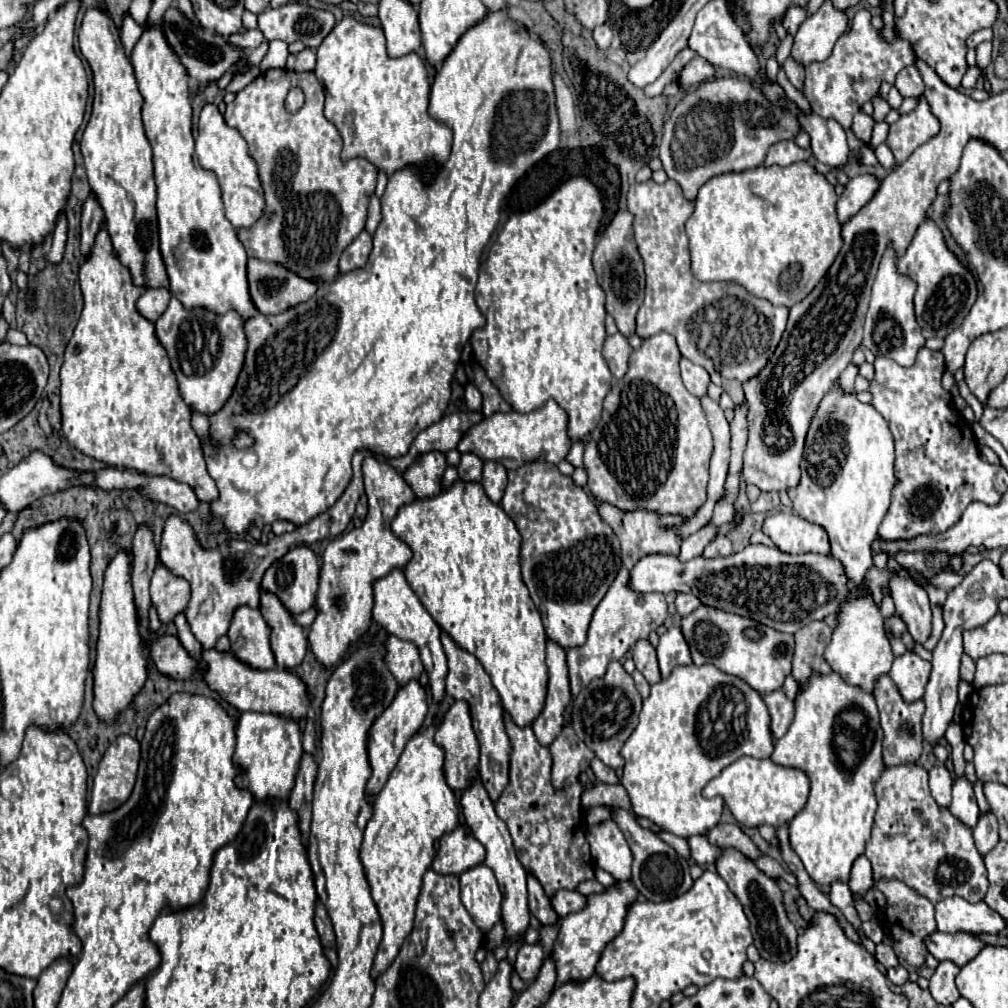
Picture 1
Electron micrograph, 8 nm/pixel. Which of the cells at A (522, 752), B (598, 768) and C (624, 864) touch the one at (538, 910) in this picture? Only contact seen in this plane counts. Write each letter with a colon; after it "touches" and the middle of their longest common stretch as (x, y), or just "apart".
A: touches (540, 884)
B: apart
C: apart

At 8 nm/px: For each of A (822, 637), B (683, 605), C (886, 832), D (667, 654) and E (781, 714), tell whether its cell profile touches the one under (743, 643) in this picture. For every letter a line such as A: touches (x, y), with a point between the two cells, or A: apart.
A: touches (792, 653)
B: touches (691, 612)
C: apart
D: touches (686, 642)
E: touches (771, 690)

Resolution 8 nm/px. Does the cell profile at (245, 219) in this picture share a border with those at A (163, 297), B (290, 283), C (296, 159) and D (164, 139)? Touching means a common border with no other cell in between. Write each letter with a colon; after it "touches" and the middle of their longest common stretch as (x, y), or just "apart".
A: apart
B: apart
C: touches (258, 173)
D: touches (218, 184)

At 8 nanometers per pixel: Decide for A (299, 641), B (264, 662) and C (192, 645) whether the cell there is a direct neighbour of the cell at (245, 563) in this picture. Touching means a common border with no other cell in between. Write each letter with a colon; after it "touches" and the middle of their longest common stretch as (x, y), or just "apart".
A: touches (259, 595)
B: touches (236, 609)
C: touches (191, 630)

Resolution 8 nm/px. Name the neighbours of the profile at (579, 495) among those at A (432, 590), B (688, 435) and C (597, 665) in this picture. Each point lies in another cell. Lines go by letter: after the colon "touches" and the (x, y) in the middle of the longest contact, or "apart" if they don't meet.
A: touches (521, 569)
B: touches (591, 494)
C: touches (593, 612)

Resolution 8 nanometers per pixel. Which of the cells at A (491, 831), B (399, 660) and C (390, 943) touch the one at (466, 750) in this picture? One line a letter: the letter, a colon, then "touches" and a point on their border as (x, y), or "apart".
A: touches (469, 784)
B: apart
C: touches (444, 752)

